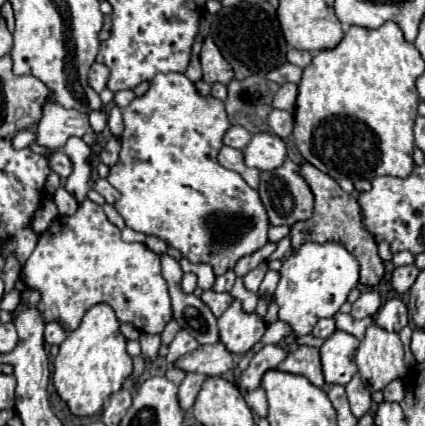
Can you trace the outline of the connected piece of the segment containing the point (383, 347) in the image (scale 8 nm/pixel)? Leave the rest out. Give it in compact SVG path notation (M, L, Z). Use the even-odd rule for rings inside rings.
M371 325L355 355L363 383L371 391L381 391L393 379L403 377L407 373L403 355L405 349L397 333Z

